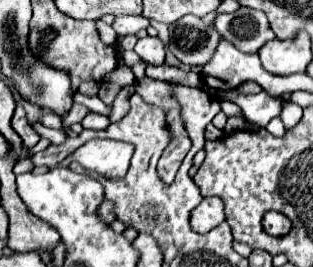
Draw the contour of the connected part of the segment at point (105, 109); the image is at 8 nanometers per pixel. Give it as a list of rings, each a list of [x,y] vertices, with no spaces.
[[[78,92],[78,94],[74,96],[74,102],[84,104],[86,108],[90,108],[91,112],[100,113],[106,116],[109,116],[112,111],[112,107],[105,105],[97,95],[87,96]]]

